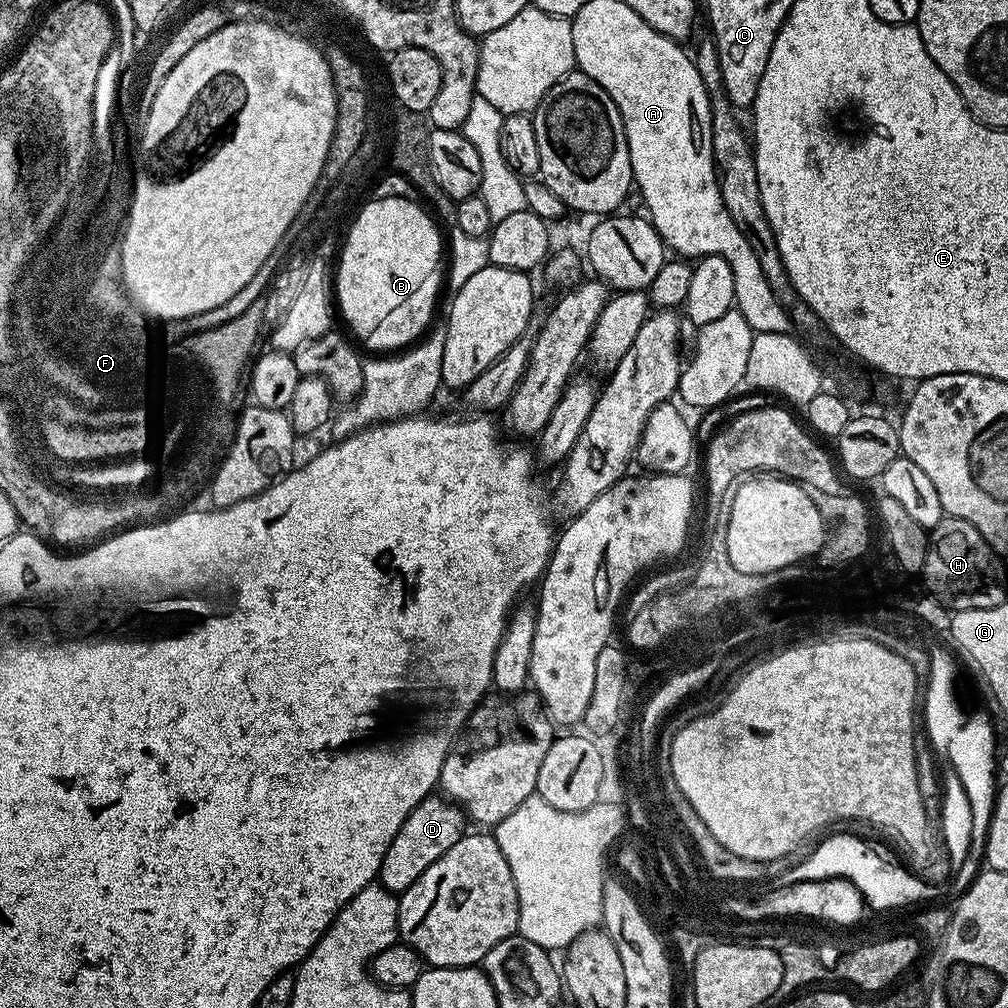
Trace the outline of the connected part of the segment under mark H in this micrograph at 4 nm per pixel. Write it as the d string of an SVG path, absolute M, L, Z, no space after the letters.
M945 518L939 526L931 529L922 577L928 583L927 591L945 606L956 610L989 608L1006 600L1004 588L1000 585L999 566L996 553L982 538L982 534L970 526L970 522Z

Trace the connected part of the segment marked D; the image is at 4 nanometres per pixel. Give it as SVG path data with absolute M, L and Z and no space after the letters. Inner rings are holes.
M433 794L428 796L414 810L410 810L410 818L402 822L402 830L394 834L394 842L390 842L390 850L386 850L386 858L380 867L379 883L383 884L389 892L399 894L416 881L454 842L458 842L465 836L466 817L457 806L447 798Z

